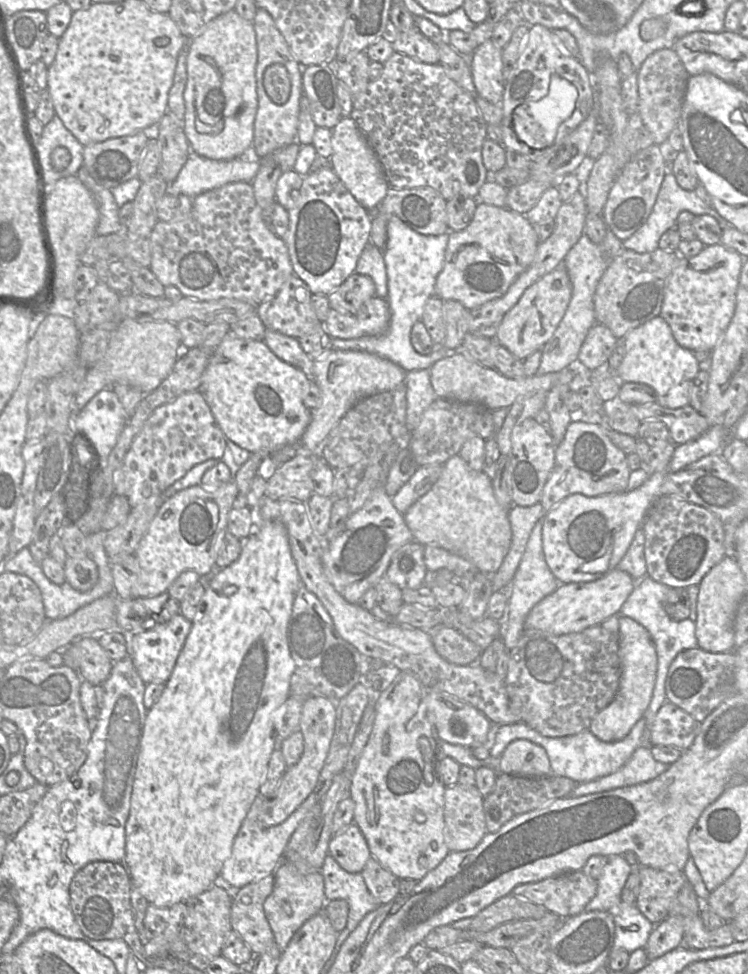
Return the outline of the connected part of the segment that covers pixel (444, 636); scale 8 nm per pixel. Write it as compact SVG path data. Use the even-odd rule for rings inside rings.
M443 627L430 634L435 650L446 661L460 666L479 664L483 650L456 629Z

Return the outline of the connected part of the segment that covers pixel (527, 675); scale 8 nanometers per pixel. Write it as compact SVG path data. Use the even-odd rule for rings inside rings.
M614 615L581 632L552 635L536 629L524 629L517 645L509 651L505 677L513 712L521 721L546 737L565 737L588 730L593 718L615 698L620 684L619 618Z

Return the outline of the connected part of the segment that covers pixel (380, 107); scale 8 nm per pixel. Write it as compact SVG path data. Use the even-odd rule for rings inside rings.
M394 52L384 63L380 77L370 81L364 91L353 95L349 117L356 122L375 152L390 187L431 187L448 201L462 196L475 197L487 181L482 146L487 138L488 124L482 118L474 97L450 79L439 63L426 64Z

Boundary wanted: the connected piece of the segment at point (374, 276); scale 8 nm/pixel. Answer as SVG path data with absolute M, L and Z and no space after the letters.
M371 241L361 253L357 261L355 273L369 276L373 280L377 297L387 297L387 273L383 251L377 248Z

